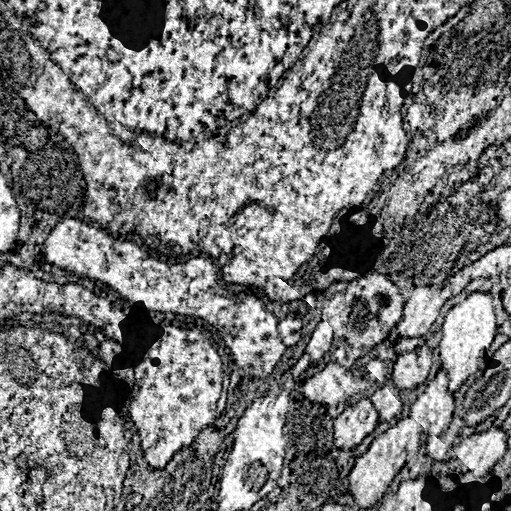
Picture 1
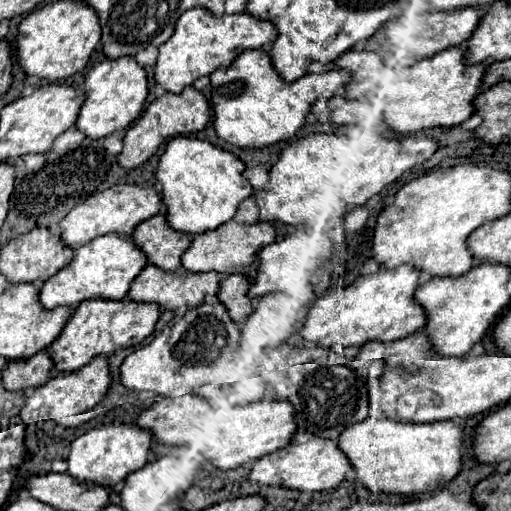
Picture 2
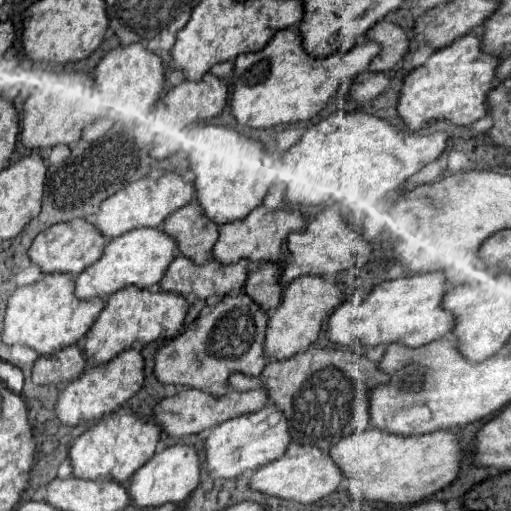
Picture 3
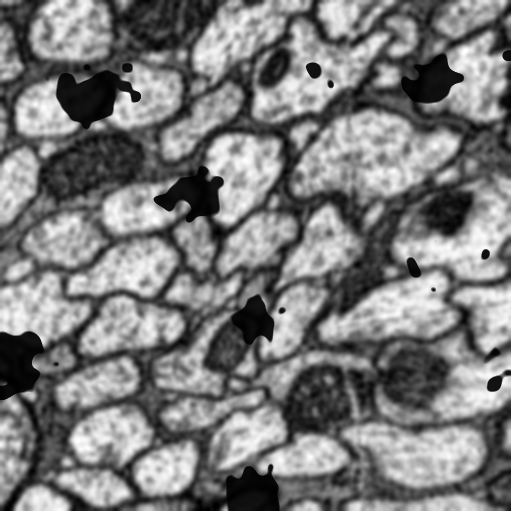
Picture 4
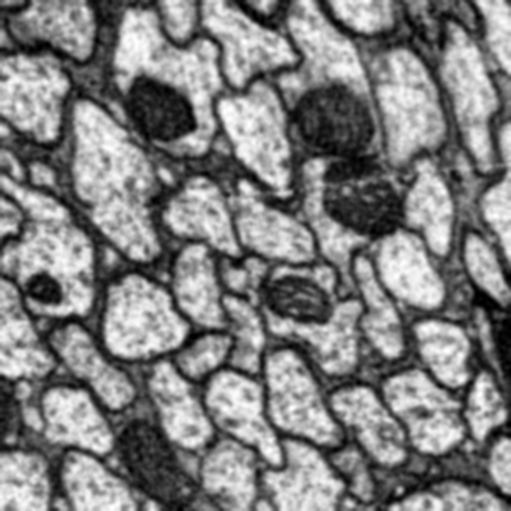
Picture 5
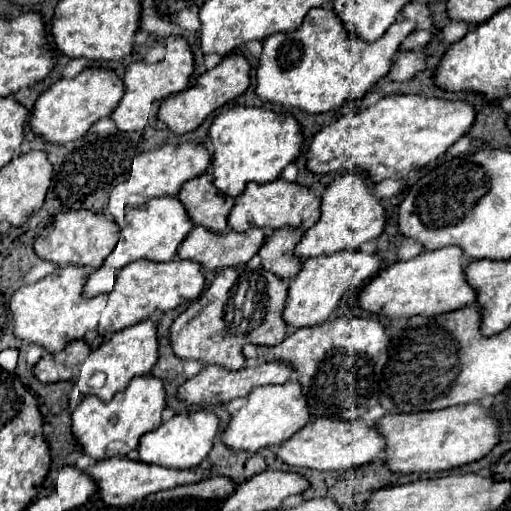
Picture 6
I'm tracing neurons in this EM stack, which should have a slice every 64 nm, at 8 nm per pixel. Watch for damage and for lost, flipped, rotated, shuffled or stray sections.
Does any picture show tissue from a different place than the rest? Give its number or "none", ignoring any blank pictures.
1

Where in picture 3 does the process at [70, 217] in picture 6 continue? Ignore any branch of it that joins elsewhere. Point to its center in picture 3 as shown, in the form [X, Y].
[70, 248]

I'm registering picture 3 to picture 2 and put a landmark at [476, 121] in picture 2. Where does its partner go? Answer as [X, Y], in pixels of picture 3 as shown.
[481, 125]

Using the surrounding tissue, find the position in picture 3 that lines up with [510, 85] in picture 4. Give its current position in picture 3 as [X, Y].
[501, 83]

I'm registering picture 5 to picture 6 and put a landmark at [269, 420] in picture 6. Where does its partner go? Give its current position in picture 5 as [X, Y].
[405, 259]

